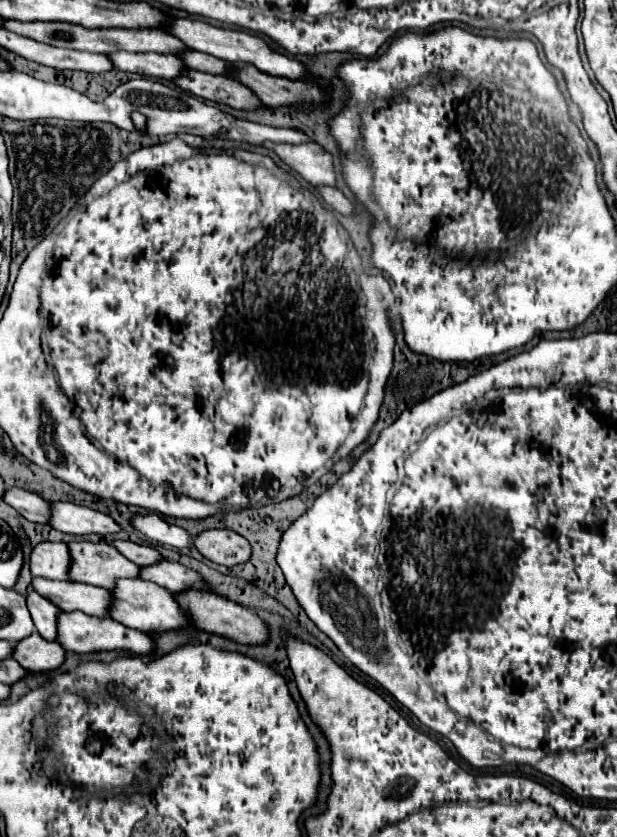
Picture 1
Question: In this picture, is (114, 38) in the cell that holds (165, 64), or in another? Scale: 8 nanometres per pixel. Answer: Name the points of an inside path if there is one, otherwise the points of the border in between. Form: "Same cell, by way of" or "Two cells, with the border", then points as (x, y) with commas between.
Two cells, with the border (108, 56), (109, 54), (121, 50), (136, 53), (154, 52), (161, 53), (164, 55), (175, 54)

